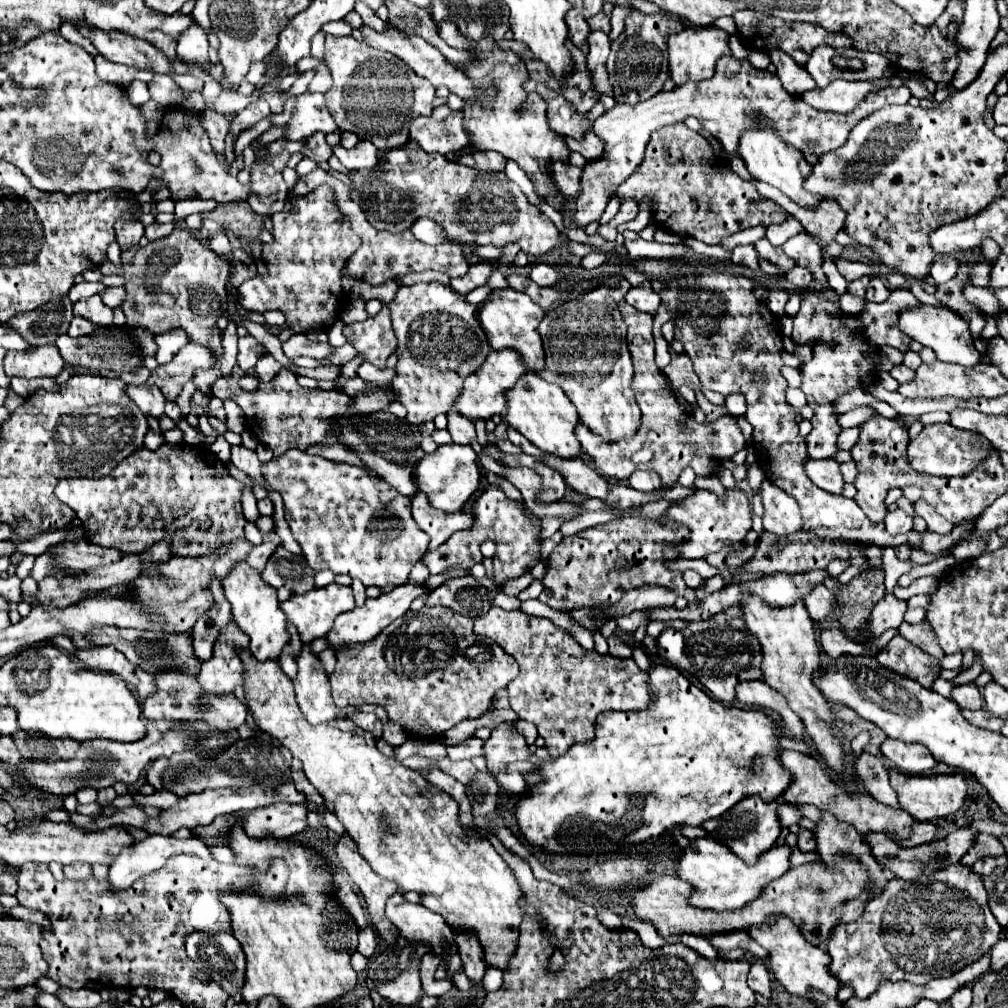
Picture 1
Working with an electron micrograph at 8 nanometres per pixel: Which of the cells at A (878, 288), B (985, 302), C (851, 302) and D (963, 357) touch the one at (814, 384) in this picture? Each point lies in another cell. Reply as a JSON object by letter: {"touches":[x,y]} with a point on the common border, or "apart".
{"A":{"touches":[879,302]},"B":"apart","C":{"touches":[849,312]},"D":{"touches":[899,324]}}

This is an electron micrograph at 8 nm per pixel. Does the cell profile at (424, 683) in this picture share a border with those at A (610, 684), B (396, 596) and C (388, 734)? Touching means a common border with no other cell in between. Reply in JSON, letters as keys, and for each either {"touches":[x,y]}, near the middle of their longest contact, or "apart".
{"A":{"touches":[501,647]},"B":{"touches":[376,635]},"C":{"touches":[401,727]}}

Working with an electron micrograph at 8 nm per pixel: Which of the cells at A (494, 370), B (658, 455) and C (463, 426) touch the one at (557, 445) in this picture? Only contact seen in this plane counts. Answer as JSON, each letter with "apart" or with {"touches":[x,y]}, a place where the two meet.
{"A":{"touches":[509,390]},"B":{"touches":[577,438]},"C":"apart"}

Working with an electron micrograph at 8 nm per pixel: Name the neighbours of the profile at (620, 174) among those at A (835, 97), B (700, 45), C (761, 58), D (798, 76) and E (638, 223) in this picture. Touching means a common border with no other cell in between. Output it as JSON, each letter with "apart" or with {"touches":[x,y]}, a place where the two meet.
{"A":{"touches":[857,106]},"B":{"touches":[705,78]},"C":{"touches":[755,67]},"D":{"touches":[783,86]},"E":"apart"}

